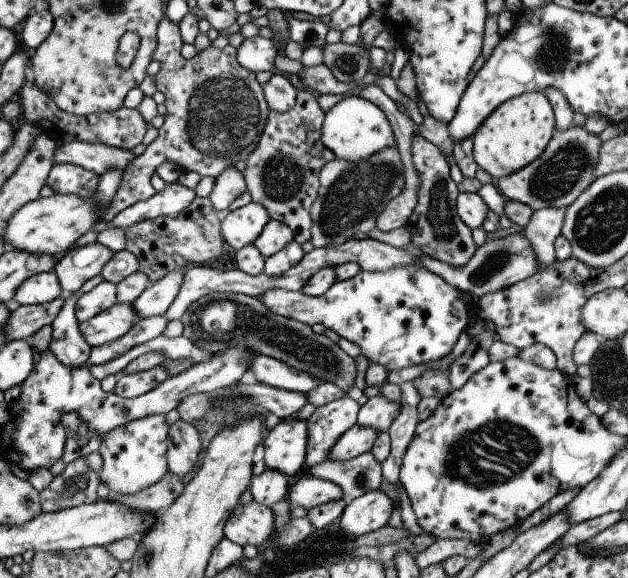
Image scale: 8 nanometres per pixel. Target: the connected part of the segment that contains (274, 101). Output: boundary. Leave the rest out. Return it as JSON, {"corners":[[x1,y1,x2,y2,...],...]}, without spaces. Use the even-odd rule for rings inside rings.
{"corners":[[273,71,263,84,262,93,269,111,284,113,293,108,298,86,294,80,281,72]]}

